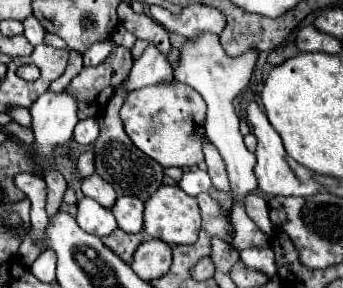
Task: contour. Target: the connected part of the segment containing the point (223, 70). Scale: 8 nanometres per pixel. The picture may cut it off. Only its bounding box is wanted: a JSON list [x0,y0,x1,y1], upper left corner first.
[175,34,259,196]

